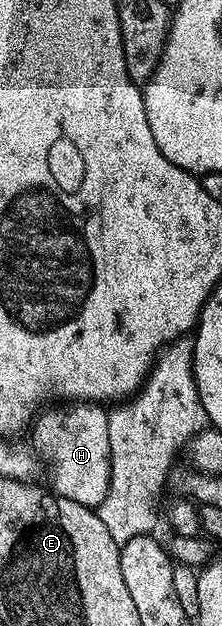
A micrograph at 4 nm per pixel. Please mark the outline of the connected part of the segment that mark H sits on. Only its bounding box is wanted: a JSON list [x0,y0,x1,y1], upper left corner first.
[33,400,110,508]

